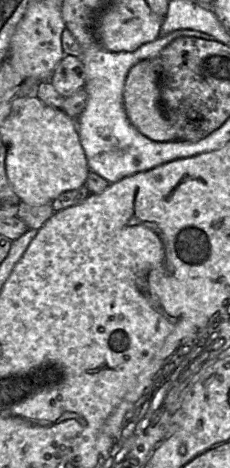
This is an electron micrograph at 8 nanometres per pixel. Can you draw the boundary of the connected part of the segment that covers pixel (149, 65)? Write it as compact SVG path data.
M157 59L142 60L130 69L124 86L123 103L131 124L148 139L157 142L178 139L175 129L161 107L160 73L157 68Z

